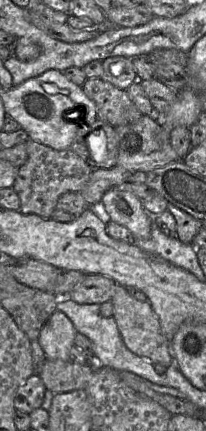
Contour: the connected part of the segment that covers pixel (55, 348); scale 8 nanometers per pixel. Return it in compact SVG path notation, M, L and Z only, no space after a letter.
M56 310L42 327L38 338L46 358L70 360L76 333L72 321L63 312Z

